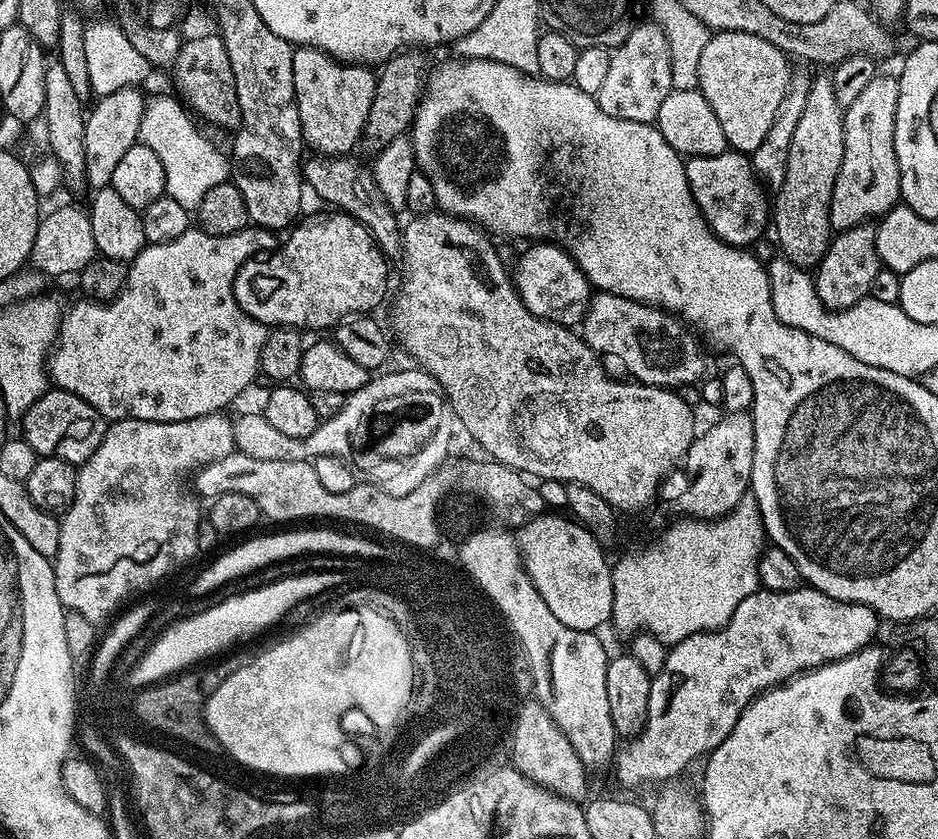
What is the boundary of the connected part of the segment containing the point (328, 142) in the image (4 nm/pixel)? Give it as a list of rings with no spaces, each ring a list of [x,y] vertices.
[[[297,47],[292,53],[294,66],[294,94],[298,106],[298,118],[302,126],[305,145],[313,153],[329,158],[344,158],[355,144],[359,145],[364,133],[366,114],[370,112],[370,102],[374,102],[377,73],[371,67],[359,64],[342,64],[332,56],[317,48]]]

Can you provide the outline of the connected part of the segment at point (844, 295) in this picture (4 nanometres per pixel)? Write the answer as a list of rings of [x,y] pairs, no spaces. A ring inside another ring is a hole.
[[[857,226],[833,235],[828,253],[821,258],[814,272],[814,283],[818,298],[829,312],[841,314],[856,303],[870,296],[874,278],[882,271],[876,249],[876,228]]]

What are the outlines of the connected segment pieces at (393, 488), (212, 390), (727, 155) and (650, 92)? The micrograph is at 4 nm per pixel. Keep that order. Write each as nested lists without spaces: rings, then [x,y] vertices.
[[[411,367],[405,372],[385,371],[383,374],[373,375],[366,386],[351,393],[343,401],[340,412],[328,419],[321,419],[314,434],[306,438],[289,438],[287,434],[281,434],[276,427],[270,426],[270,422],[266,422],[259,411],[235,417],[232,426],[236,451],[250,454],[250,458],[263,458],[269,462],[311,462],[320,456],[339,456],[367,483],[382,489],[386,494],[410,494],[410,490],[422,486],[422,482],[445,463],[443,460],[447,458],[448,447],[452,444],[452,424],[454,428],[452,408],[440,390],[439,382],[419,367]]]
[[[249,226],[238,230],[234,234],[215,236],[201,232],[199,227],[188,229],[182,238],[174,238],[174,242],[162,242],[161,244],[148,244],[128,264],[128,277],[122,286],[122,290],[111,302],[93,302],[87,298],[81,299],[81,304],[76,304],[72,309],[65,311],[60,317],[60,332],[56,335],[56,343],[48,357],[46,371],[51,383],[63,392],[78,394],[98,414],[102,414],[105,420],[115,422],[117,420],[149,420],[150,422],[182,422],[190,418],[202,418],[206,414],[224,412],[227,404],[232,404],[255,380],[258,380],[260,370],[260,355],[262,354],[262,342],[266,342],[269,329],[258,323],[250,314],[246,314],[238,306],[234,298],[234,278],[238,270],[257,254],[267,253],[275,249],[278,240],[273,233],[266,228]]]
[[[724,152],[721,156],[714,158],[698,159],[696,157],[684,160],[686,178],[690,182],[690,190],[694,194],[694,202],[699,206],[704,221],[712,228],[712,232],[719,240],[726,244],[732,244],[735,248],[752,246],[761,239],[764,227],[770,224],[770,200],[764,197],[765,185],[752,169],[752,161],[745,153]]]
[[[655,22],[637,23],[636,29],[612,52],[610,71],[606,74],[606,82],[602,86],[598,103],[601,110],[610,114],[610,118],[624,120],[626,123],[651,125],[658,118],[658,110],[662,110],[662,102],[674,91],[672,86],[672,59],[670,58],[670,42],[666,42],[666,34]]]

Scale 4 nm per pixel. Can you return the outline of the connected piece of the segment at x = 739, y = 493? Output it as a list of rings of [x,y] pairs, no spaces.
[[[737,412],[723,417],[713,428],[699,433],[693,440],[686,465],[692,475],[688,489],[680,496],[680,508],[685,517],[716,520],[733,512],[743,496],[749,495],[754,466],[754,422],[748,412]]]

